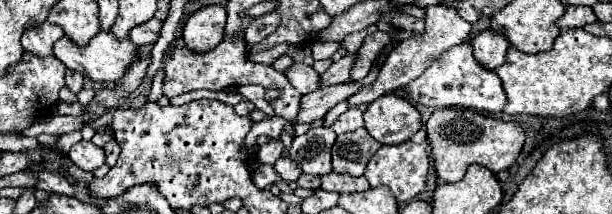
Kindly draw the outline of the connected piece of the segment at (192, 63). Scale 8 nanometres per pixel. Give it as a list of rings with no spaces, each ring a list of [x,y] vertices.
[[[222,40],[222,44],[218,44],[214,50],[210,52],[190,52],[190,48],[174,48],[170,54],[170,60],[164,66],[164,96],[174,98],[178,94],[190,92],[190,90],[198,90],[198,88],[206,88],[206,90],[224,90],[224,88],[238,88],[244,84],[260,84],[264,88],[276,86],[280,90],[280,98],[272,104],[272,108],[276,110],[276,116],[286,118],[288,122],[294,122],[298,116],[298,108],[300,108],[300,96],[298,90],[294,86],[290,86],[290,82],[286,80],[286,76],[278,70],[274,70],[272,66],[264,66],[264,64],[254,64],[248,60],[248,52],[246,52],[246,42],[244,40]]]

